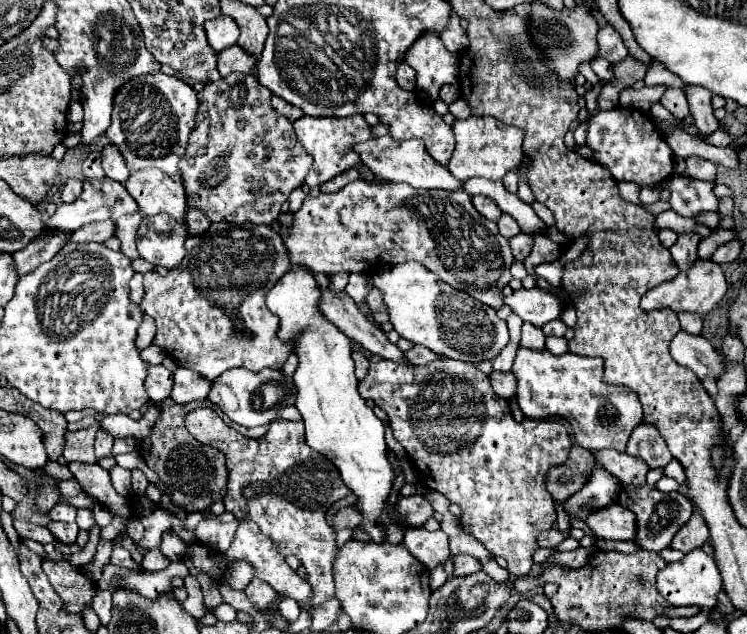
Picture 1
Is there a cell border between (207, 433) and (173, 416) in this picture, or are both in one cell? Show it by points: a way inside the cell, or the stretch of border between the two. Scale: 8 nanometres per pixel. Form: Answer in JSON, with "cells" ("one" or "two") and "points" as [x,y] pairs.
{"cells":"two","points":[[207,408],[198,408],[187,413],[184,424],[187,431],[197,441],[214,447],[225,454],[228,467],[228,481],[223,501]]}

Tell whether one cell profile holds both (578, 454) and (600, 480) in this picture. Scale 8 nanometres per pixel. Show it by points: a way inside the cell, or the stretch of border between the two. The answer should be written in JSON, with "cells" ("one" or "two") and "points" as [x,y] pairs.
{"cells":"two","points":[[564,504],[567,499],[570,499],[576,492],[583,489],[584,484],[587,484],[596,466]]}

